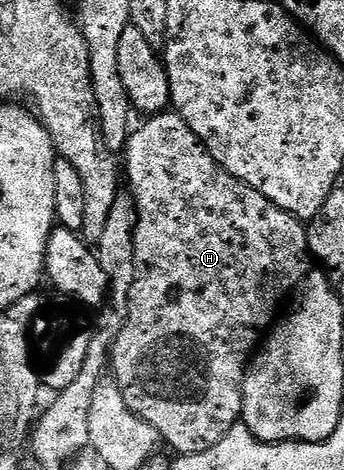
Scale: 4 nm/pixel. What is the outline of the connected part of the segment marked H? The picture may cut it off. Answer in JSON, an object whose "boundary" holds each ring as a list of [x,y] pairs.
{"boundary":[[[165,111],[149,116],[144,126],[133,128],[128,145],[122,154],[122,165],[126,170],[126,181],[130,186],[132,197],[136,201],[136,281],[128,290],[128,313],[124,326],[115,334],[110,354],[110,373],[116,385],[122,391],[122,399],[130,411],[138,414],[143,421],[150,423],[158,431],[161,442],[173,449],[173,454],[197,453],[206,451],[218,443],[241,420],[244,397],[244,375],[261,344],[262,338],[273,328],[277,320],[276,312],[280,304],[291,298],[294,291],[310,272],[310,254],[308,251],[308,230],[300,218],[282,211],[266,195],[254,191],[246,183],[234,179],[210,155],[210,151],[200,142],[198,135],[175,111]]]}

